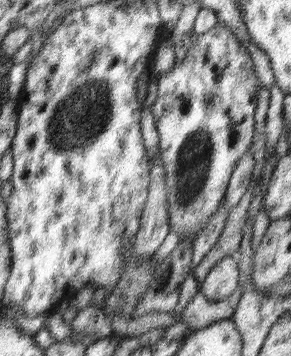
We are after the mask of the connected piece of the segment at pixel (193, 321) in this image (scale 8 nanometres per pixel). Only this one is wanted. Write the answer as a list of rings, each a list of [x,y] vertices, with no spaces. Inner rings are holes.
[[[240,283],[232,292],[232,295],[216,303],[208,302],[202,292],[196,292],[194,298],[180,313],[181,321],[187,323],[192,330],[208,327],[208,325],[212,325],[212,323],[222,319],[232,319],[241,297]]]

